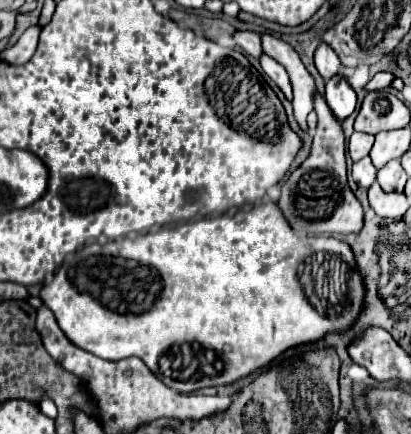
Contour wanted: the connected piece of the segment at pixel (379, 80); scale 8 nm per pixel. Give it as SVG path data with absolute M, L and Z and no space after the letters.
M376 73L368 83L366 83L366 91L378 91L378 89L386 89L390 85L390 81L394 79L392 73Z

